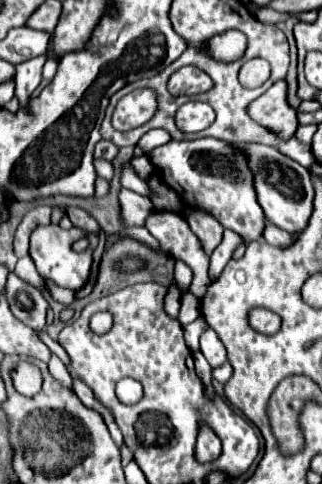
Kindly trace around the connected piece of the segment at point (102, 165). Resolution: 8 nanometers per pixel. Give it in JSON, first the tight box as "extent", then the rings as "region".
{"extent":[94,159,114,181],"region":[[[94,159],[94,167],[96,167],[96,173],[98,173],[100,177],[104,177],[106,181],[112,179],[114,169],[112,169],[112,163],[110,163],[110,161],[106,161],[106,159]]]}

